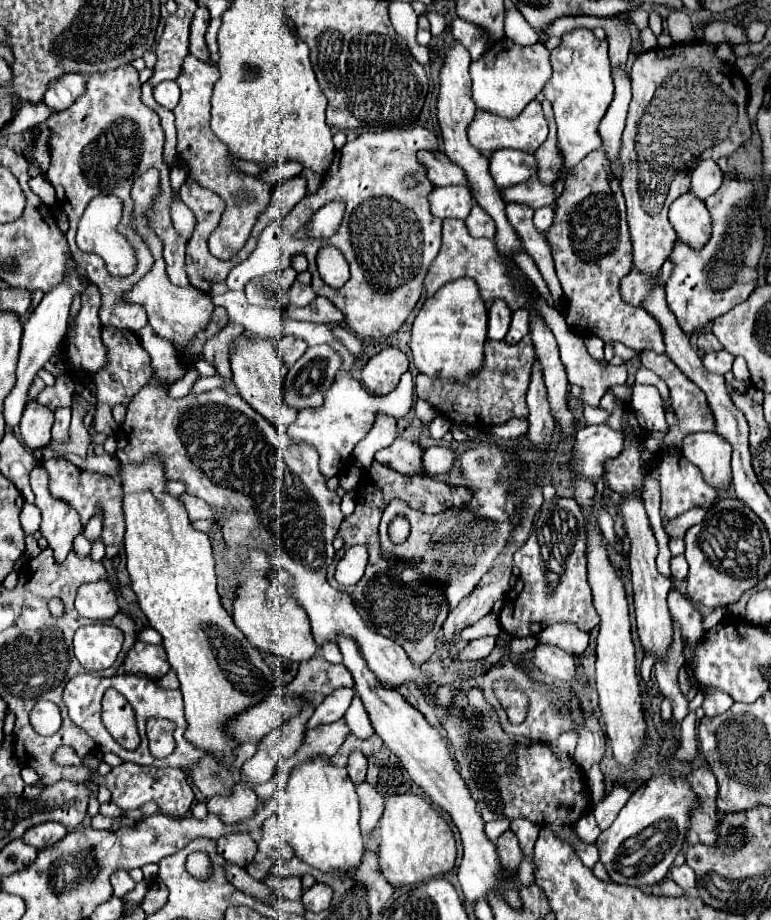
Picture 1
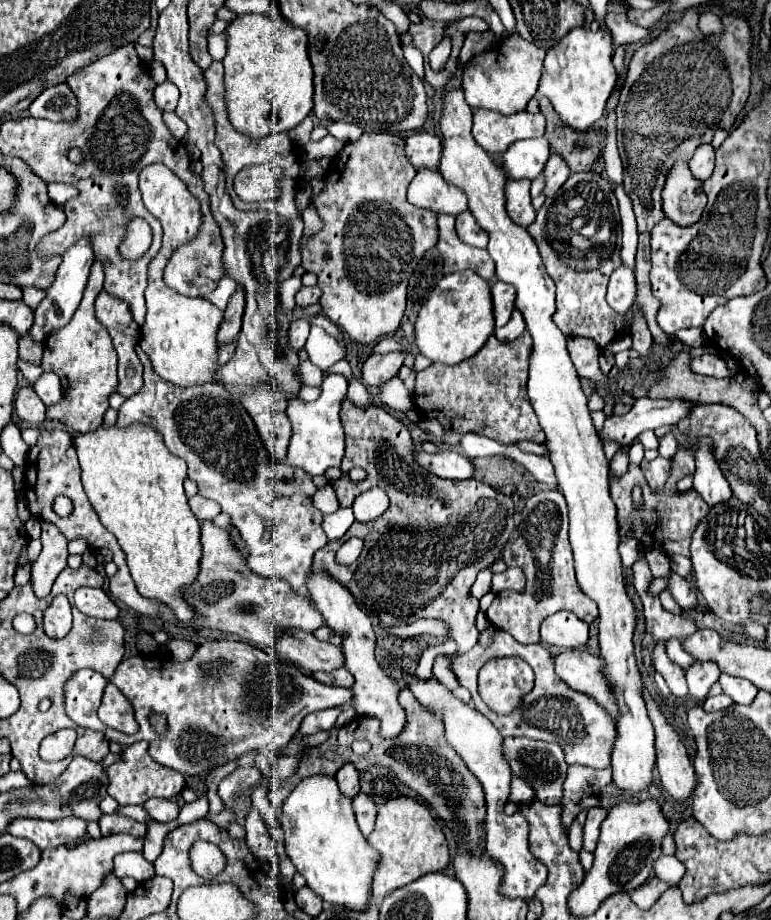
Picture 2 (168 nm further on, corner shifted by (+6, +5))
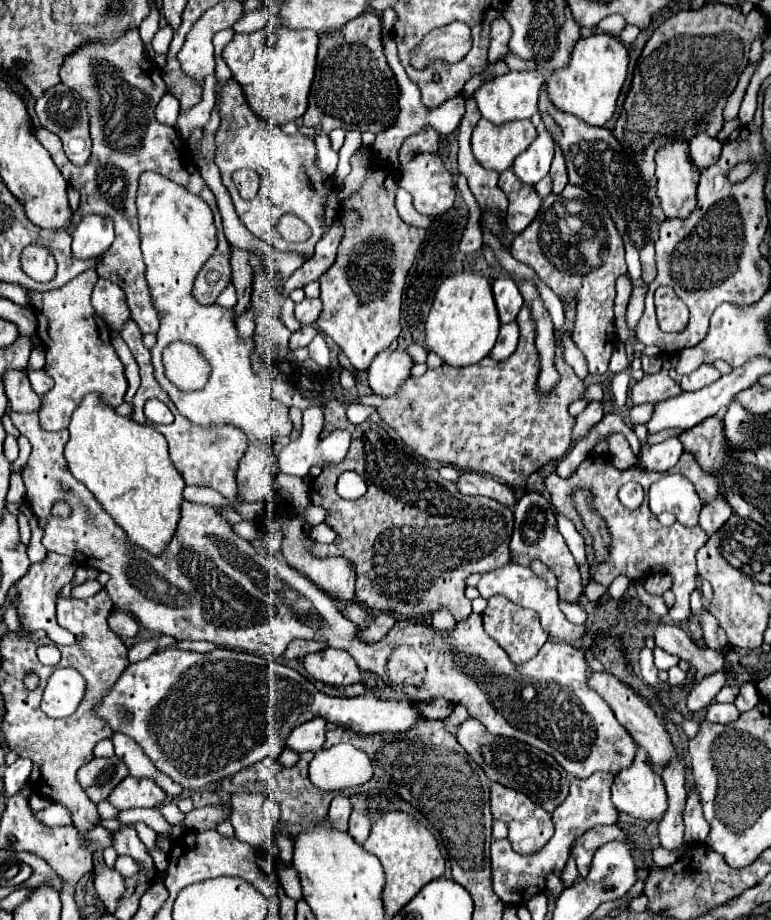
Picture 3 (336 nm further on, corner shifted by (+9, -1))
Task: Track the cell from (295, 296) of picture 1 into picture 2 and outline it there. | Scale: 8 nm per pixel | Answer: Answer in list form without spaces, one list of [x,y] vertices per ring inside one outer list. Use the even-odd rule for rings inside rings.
[[[315,285],[315,287],[303,287],[297,295],[295,295],[295,301],[299,307],[307,307],[307,305],[313,305],[317,303],[321,297],[321,289]]]

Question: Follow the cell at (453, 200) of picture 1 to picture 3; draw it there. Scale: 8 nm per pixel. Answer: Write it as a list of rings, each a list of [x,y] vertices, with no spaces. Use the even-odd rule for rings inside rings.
[[[418,153],[408,165],[400,167],[400,187],[412,195],[420,215],[444,215],[454,205],[452,175],[438,153]]]

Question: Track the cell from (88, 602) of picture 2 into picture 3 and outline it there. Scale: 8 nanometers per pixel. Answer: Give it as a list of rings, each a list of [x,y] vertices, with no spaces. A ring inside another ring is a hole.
[[[114,609],[114,611],[108,615],[108,625],[110,625],[110,629],[112,629],[118,637],[122,637],[122,639],[124,639],[124,637],[136,637],[138,631],[140,631],[136,619],[134,619],[132,615],[120,611],[120,609]]]

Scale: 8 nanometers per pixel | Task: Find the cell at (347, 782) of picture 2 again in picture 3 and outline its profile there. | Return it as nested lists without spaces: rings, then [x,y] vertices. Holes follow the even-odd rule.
[[[336,795],[336,797],[332,799],[332,803],[330,803],[328,817],[330,817],[330,821],[332,821],[332,825],[334,825],[334,827],[338,827],[338,829],[344,829],[344,831],[346,831],[346,823],[348,823],[350,811],[352,811],[350,797]]]

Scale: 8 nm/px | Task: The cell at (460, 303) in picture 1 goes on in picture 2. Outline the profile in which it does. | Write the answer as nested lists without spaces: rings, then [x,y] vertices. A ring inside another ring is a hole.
[[[459,271],[445,275],[435,285],[435,289],[431,291],[429,299],[425,301],[425,305],[417,315],[415,343],[419,347],[419,353],[423,353],[435,363],[457,365],[473,357],[491,337],[495,321],[499,327],[503,327],[511,319],[513,309],[515,309],[515,289],[511,285],[495,281],[492,287],[489,287],[489,283],[479,275],[475,275],[473,271]],[[493,305],[495,305],[495,317],[493,317]]]

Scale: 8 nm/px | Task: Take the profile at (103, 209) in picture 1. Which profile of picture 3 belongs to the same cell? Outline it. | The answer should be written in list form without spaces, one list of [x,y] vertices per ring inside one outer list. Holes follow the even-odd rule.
[[[94,269],[84,271],[70,285],[64,285],[60,291],[46,291],[42,295],[42,303],[38,309],[38,293],[30,293],[32,307],[38,317],[38,331],[44,351],[46,351],[46,373],[54,379],[54,389],[42,397],[40,407],[40,425],[46,431],[62,431],[68,429],[70,417],[74,409],[82,403],[88,393],[98,393],[102,401],[110,407],[118,407],[126,393],[128,381],[124,377],[124,367],[110,343],[108,327],[102,325],[96,315],[90,295],[98,281],[98,273]]]

